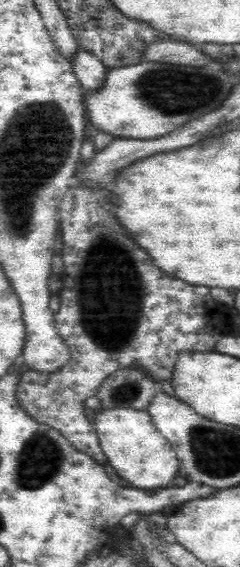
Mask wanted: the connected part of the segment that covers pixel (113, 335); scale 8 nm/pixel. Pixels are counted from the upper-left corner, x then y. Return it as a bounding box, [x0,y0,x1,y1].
[16,182,224,465]

